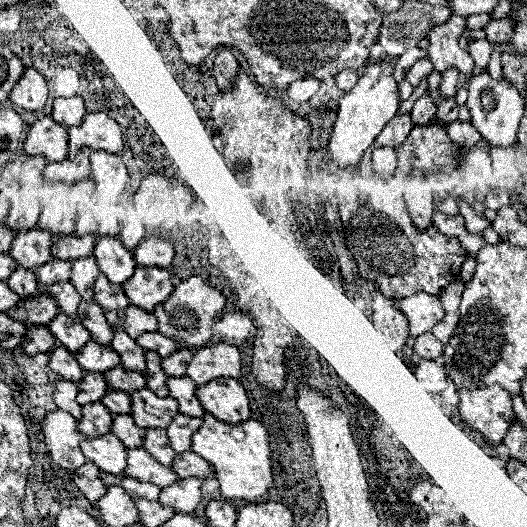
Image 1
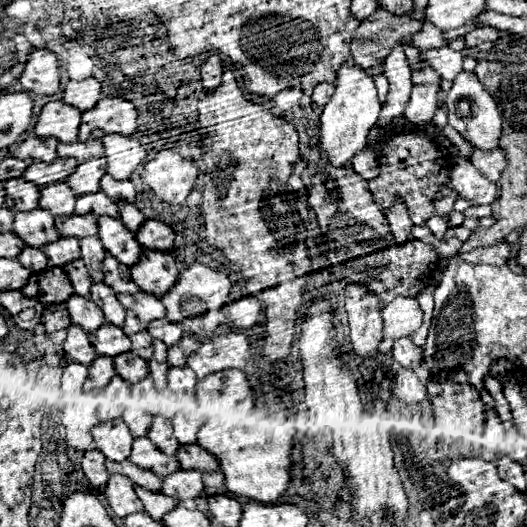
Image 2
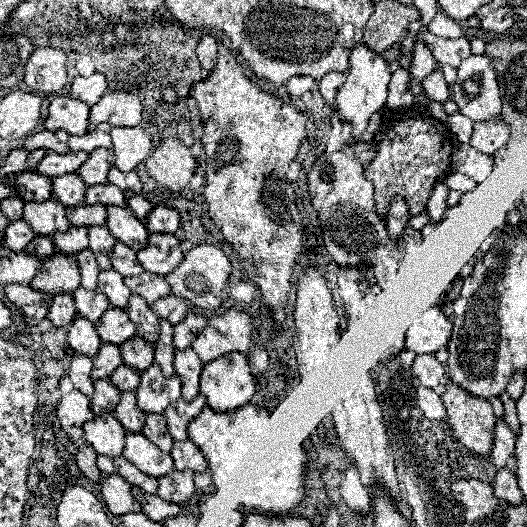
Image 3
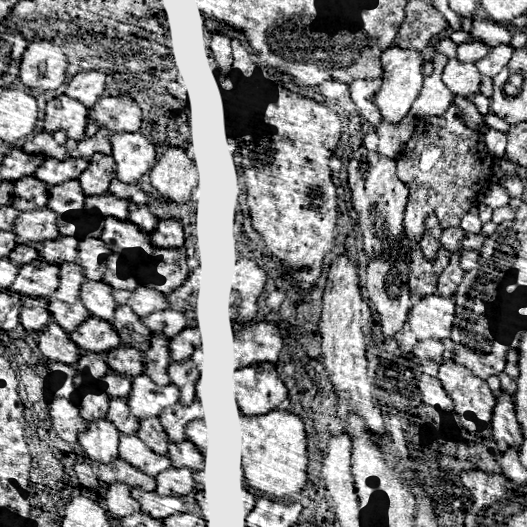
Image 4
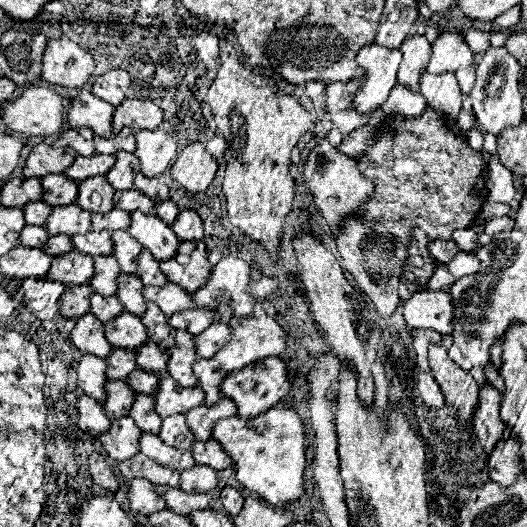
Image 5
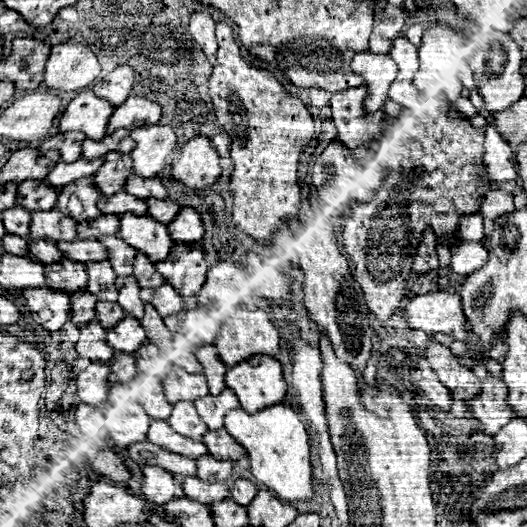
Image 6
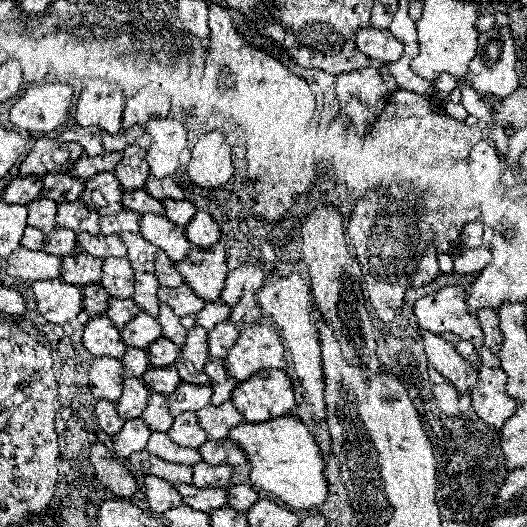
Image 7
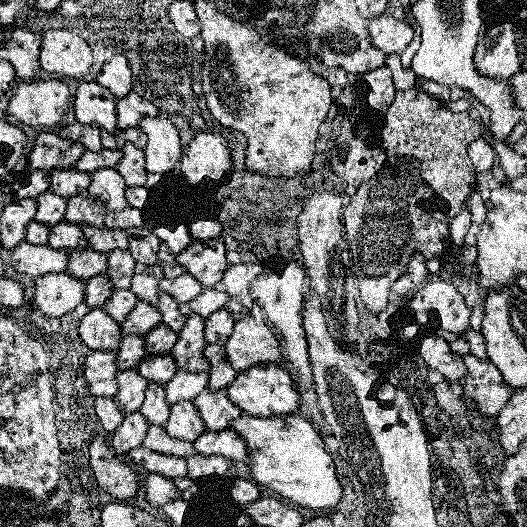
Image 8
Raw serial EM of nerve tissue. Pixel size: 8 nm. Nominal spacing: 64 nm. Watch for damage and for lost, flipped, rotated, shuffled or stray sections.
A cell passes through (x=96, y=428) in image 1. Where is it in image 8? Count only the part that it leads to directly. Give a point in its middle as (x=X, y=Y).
(x=132, y=390)

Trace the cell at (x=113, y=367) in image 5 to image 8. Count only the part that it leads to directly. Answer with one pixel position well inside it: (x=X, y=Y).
(x=131, y=352)

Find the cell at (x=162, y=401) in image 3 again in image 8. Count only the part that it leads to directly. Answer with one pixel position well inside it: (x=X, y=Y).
(x=183, y=386)

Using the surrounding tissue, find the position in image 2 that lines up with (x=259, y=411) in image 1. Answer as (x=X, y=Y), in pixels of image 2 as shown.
(x=259, y=406)

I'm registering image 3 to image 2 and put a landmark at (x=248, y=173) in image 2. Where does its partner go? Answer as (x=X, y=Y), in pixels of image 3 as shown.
(x=246, y=167)

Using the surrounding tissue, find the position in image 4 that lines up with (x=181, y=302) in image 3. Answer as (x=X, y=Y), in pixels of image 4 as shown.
(x=176, y=317)

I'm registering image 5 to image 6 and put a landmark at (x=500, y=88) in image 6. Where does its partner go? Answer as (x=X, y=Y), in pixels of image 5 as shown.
(x=501, y=99)

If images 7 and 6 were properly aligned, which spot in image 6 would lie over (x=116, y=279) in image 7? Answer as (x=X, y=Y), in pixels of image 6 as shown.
(x=106, y=281)

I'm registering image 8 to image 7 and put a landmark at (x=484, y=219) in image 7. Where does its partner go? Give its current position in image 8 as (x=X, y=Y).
(x=466, y=215)

